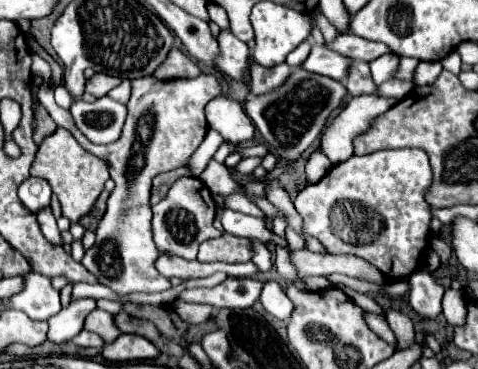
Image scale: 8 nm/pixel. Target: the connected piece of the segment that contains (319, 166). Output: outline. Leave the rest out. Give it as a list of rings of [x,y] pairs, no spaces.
[[[317,147],[317,149],[311,153],[311,157],[309,157],[309,161],[307,161],[307,167],[305,167],[307,179],[309,179],[311,183],[315,183],[315,181],[319,181],[329,169],[331,169],[331,161],[323,155],[321,147]]]

